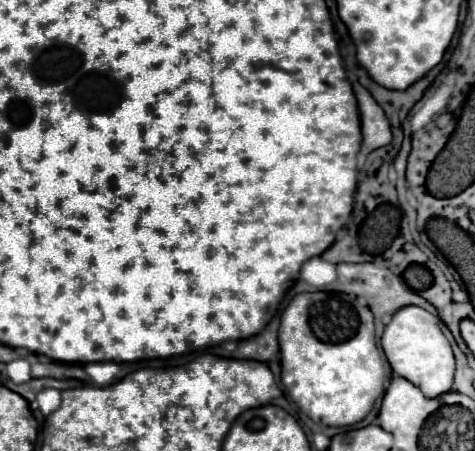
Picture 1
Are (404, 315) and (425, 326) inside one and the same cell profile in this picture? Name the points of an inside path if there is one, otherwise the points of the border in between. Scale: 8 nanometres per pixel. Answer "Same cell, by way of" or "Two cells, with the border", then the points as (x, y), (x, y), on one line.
Same cell, by way of (415, 325)

